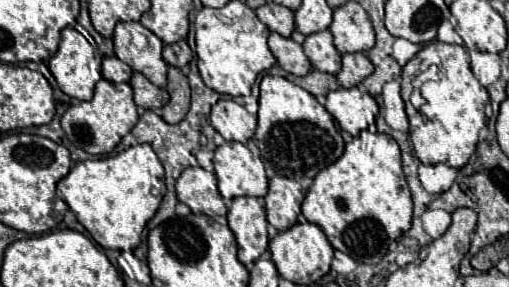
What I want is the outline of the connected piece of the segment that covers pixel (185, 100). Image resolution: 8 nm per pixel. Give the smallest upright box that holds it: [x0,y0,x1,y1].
[163,66,191,124]

